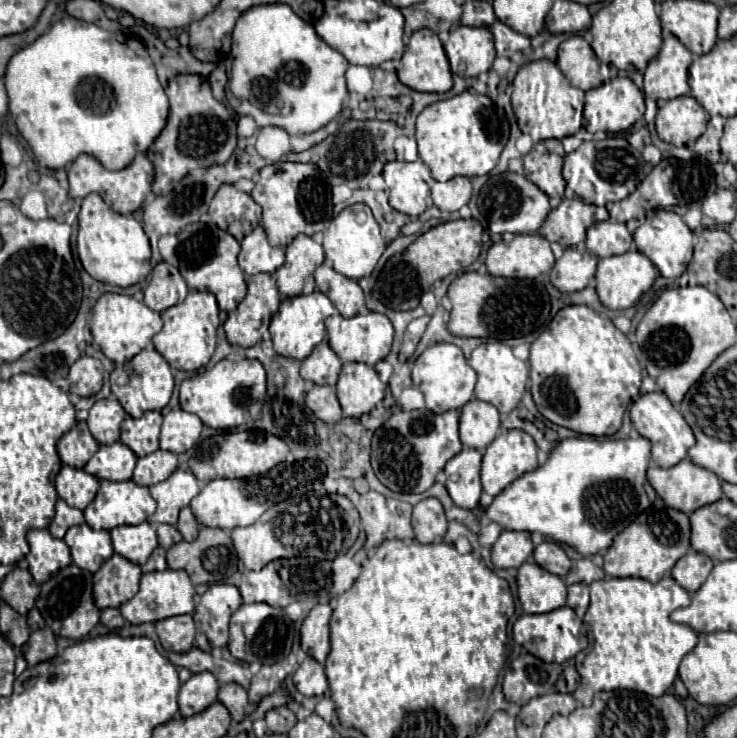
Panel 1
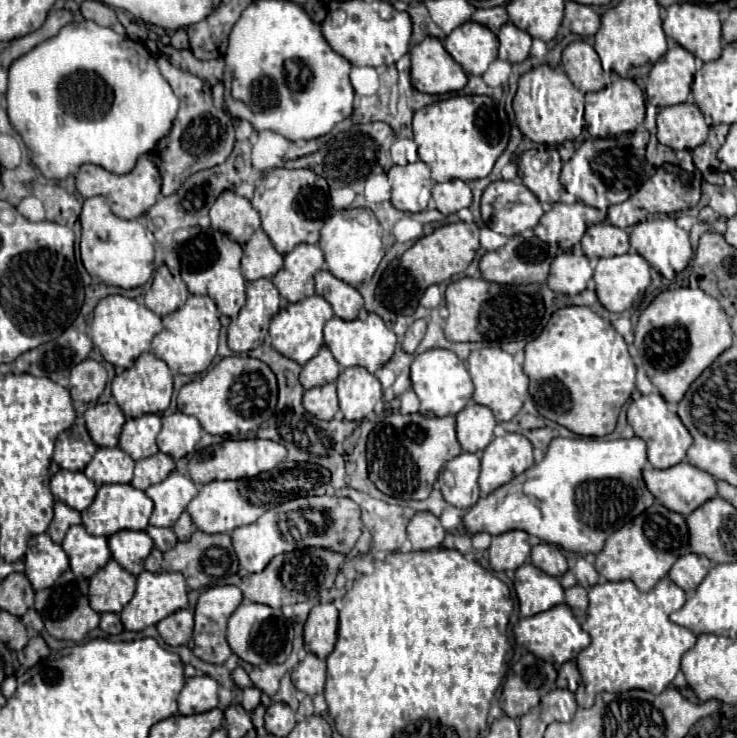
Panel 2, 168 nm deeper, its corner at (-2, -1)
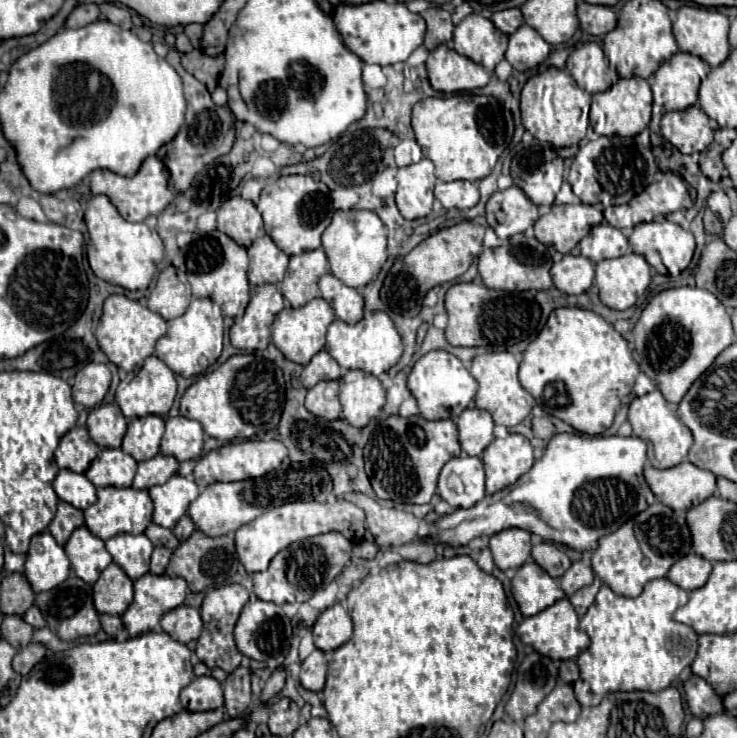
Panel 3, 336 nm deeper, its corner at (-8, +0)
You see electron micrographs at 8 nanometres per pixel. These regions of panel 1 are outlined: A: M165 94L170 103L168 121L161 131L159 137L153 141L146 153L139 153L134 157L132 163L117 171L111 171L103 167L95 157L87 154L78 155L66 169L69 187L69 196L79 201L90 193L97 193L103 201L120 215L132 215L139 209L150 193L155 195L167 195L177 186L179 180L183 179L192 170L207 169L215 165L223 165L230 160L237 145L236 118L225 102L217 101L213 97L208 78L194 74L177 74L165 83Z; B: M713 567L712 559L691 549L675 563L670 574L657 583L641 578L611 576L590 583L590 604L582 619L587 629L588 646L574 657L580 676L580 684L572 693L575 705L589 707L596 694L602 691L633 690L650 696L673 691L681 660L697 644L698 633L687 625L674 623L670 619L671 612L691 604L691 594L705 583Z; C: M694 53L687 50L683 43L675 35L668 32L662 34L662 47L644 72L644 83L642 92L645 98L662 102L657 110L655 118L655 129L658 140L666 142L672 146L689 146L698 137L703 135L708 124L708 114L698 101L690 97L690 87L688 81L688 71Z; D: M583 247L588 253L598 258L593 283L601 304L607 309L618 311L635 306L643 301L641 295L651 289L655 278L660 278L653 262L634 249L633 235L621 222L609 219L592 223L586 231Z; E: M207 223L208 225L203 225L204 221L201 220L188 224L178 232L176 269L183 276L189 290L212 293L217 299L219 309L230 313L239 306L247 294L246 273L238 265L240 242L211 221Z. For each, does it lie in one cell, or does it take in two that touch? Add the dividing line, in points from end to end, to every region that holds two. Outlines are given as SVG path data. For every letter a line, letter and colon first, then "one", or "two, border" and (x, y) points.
A: two, border (146, 153), (145, 155), (150, 160), (153, 168), (152, 192)
B: two, border (669, 575), (680, 584), (690, 595)
C: two, border (689, 95), (684, 94), (675, 98), (665, 99), (662, 102)
D: two, border (633, 249), (620, 254), (598, 258)
E: one

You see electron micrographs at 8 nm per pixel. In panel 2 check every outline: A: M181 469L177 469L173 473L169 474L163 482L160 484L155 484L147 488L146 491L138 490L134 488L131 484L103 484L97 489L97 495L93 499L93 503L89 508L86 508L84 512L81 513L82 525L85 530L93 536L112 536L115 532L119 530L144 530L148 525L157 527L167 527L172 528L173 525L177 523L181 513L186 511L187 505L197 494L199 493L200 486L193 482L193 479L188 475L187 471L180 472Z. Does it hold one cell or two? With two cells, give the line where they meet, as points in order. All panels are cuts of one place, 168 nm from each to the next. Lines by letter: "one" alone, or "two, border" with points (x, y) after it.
A: two, border (145, 491), (144, 493), (153, 502), (152, 512), (148, 518), (149, 524)

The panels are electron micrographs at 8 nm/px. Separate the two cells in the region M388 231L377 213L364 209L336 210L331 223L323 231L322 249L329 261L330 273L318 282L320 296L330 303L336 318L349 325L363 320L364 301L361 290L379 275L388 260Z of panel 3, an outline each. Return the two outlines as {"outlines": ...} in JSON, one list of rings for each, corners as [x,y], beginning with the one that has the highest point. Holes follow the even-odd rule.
{"outlines":[[[[364,209],[336,210],[331,223],[323,231],[322,249],[329,261],[330,273],[339,281],[361,291],[375,280],[388,260],[388,231],[377,213]]],[[[332,273],[323,275],[319,279],[318,286],[321,298],[330,303],[336,318],[349,325],[363,320],[365,310],[361,291],[345,285]]]]}

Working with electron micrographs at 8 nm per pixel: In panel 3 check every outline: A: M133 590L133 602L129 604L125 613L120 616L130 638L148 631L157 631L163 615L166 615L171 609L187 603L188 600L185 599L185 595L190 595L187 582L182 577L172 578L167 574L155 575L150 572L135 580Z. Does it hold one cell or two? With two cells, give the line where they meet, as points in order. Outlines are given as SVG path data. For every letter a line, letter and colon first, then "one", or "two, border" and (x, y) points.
A: one

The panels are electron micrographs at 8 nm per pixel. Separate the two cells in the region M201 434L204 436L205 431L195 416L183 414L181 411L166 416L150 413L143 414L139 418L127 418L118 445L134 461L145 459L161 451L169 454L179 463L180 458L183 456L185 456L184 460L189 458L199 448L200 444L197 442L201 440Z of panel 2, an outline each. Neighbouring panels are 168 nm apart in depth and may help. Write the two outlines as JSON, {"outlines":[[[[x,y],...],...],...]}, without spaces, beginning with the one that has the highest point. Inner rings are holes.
{"outlines":[[[[181,411],[171,415],[162,415],[162,427],[157,435],[157,447],[164,454],[169,454],[176,462],[181,462],[199,448],[197,444],[205,431],[195,416],[183,414]]],[[[143,414],[139,418],[127,418],[119,438],[119,448],[134,461],[145,459],[159,452],[157,435],[162,427],[162,415]]]]}

